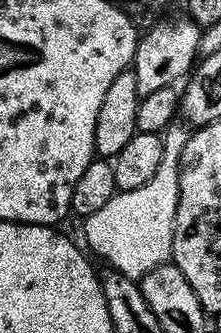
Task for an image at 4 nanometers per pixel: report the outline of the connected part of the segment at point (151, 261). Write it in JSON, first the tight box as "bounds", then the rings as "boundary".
{"bounds":[82,125,189,281],"boundary":[[[173,125],[166,132],[162,165],[158,165],[158,173],[154,173],[154,178],[139,189],[117,191],[102,209],[85,218],[82,223],[84,239],[89,247],[87,250],[93,256],[101,255],[109,263],[107,266],[111,270],[137,281],[146,273],[150,273],[150,269],[169,262],[172,257],[174,213],[178,209],[180,192],[180,158],[189,136],[189,132],[179,126]]]}

